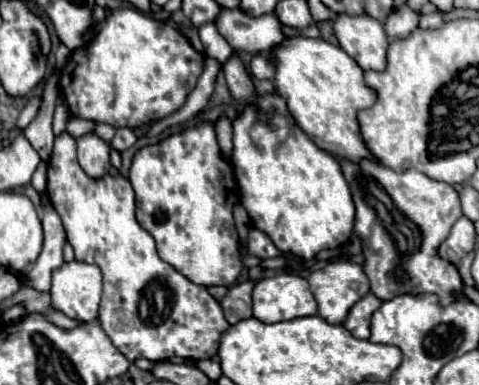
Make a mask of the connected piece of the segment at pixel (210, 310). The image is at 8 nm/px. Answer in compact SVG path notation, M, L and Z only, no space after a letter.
M61 132L55 138L55 148L47 162L47 196L63 220L67 242L73 246L75 258L97 264L103 272L99 322L113 340L115 348L125 354L127 360L135 362L139 358L147 358L155 362L175 356L203 360L217 356L221 334L229 328L219 302L207 292L205 286L193 284L171 264L159 258L153 236L135 220L135 194L127 178L109 174L103 178L87 176L77 162L77 140L69 132Z

